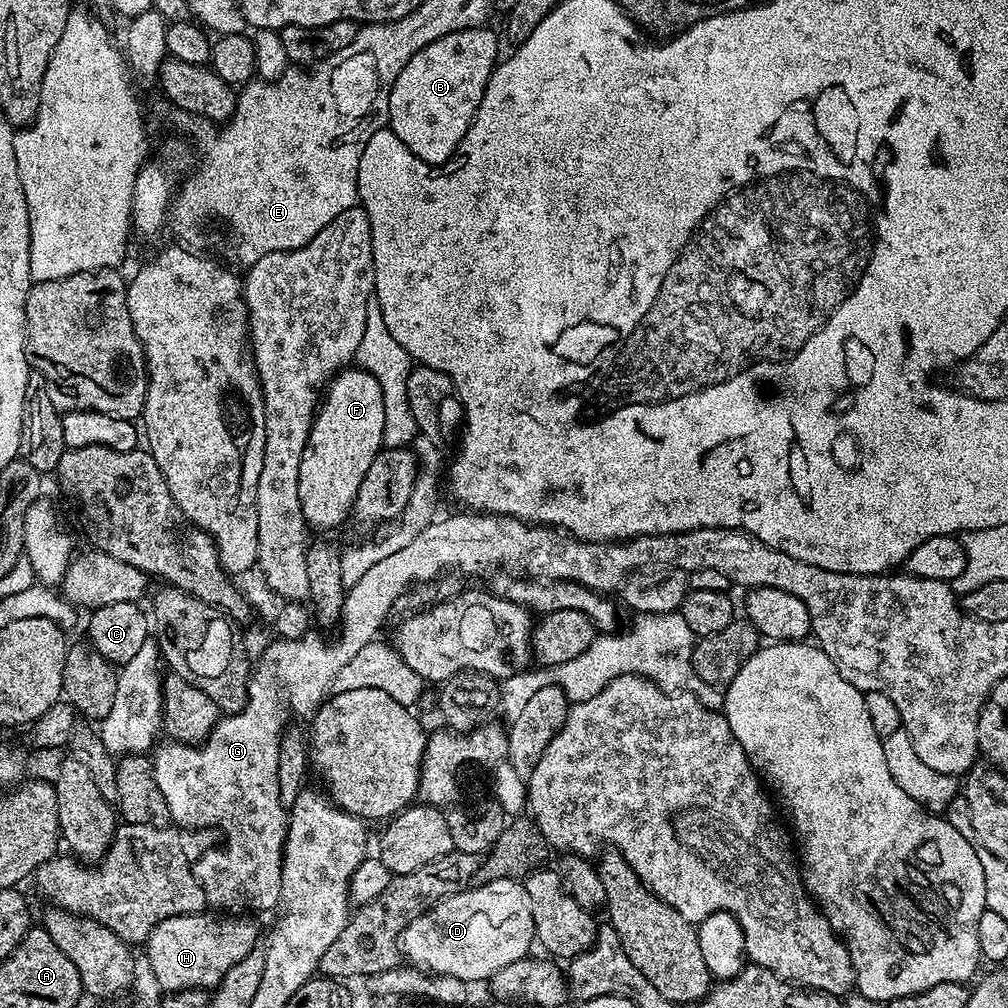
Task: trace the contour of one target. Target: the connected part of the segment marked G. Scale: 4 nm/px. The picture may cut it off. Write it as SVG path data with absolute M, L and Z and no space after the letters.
M266 680L249 683L248 686L248 703L240 709L239 712L224 714L217 719L207 739L199 746L195 744L167 742L160 749L155 749L156 756L151 757L154 778L158 782L158 790L166 798L168 815L177 825L185 824L188 828L221 828L224 831L224 848L208 848L200 857L195 857L192 864L192 873L195 874L196 880L202 886L204 899L209 905L217 904L220 908L253 908L256 912L264 912L267 908L277 907L278 901L282 896L280 887L280 865L284 862L284 838L286 835L286 808L280 802L279 782L278 782L278 754L279 744L282 733L280 726L280 712L276 709L276 690Z

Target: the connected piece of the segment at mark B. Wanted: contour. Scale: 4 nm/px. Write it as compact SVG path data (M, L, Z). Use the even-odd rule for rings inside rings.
M472 27L459 28L457 32L446 34L430 42L430 46L418 50L418 54L414 54L410 62L406 62L402 74L398 74L390 90L387 127L392 129L392 133L415 156L422 158L427 164L445 164L456 153L456 147L460 145L466 130L471 126L484 97L488 80L498 63L496 51L499 50L500 44L496 41L495 34L488 28Z

